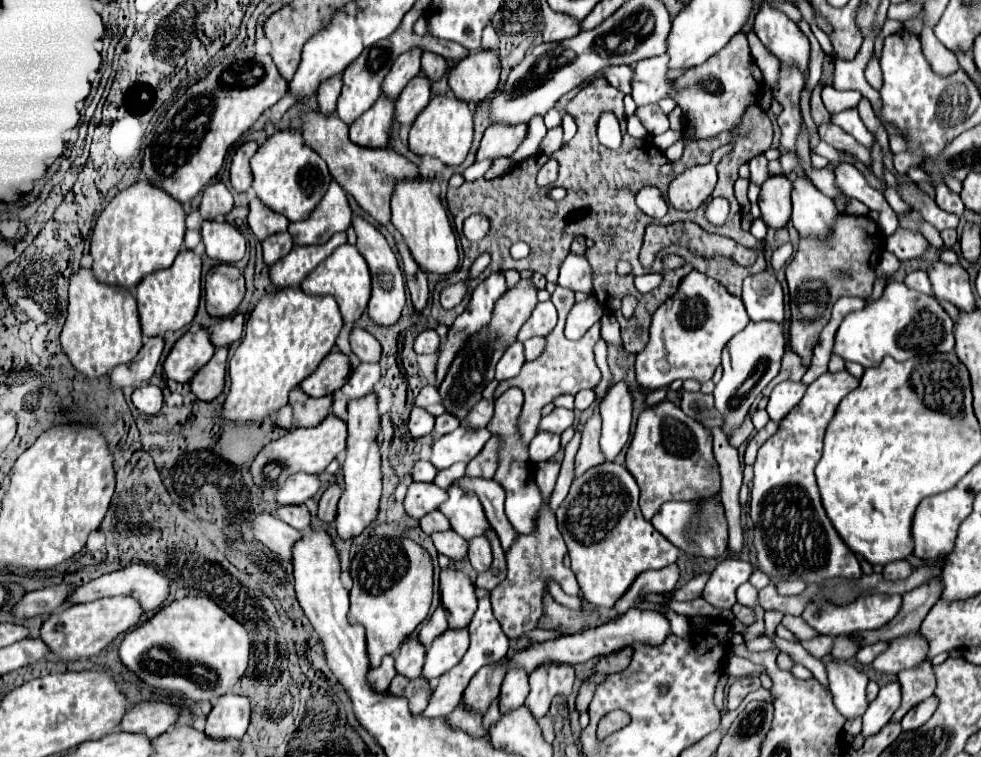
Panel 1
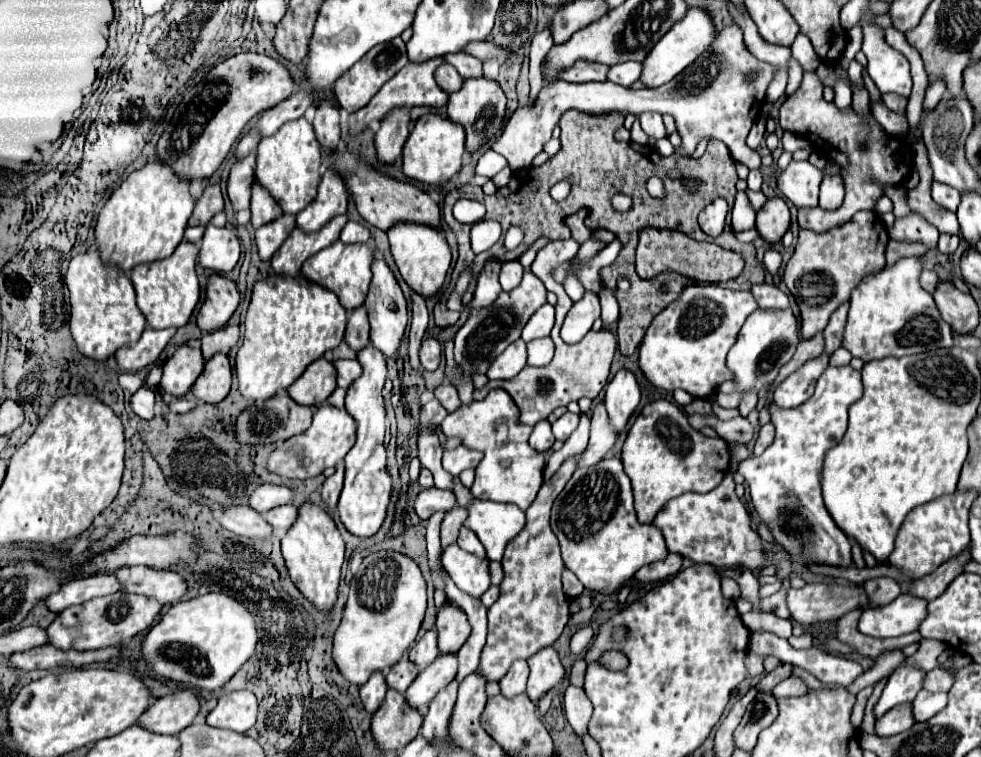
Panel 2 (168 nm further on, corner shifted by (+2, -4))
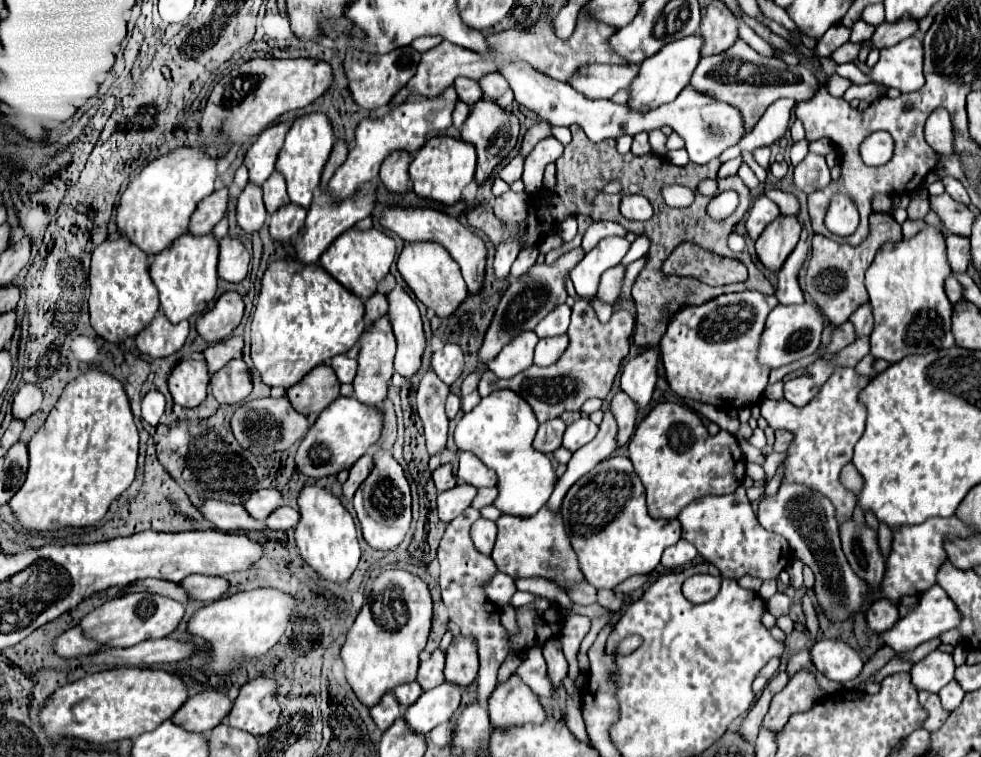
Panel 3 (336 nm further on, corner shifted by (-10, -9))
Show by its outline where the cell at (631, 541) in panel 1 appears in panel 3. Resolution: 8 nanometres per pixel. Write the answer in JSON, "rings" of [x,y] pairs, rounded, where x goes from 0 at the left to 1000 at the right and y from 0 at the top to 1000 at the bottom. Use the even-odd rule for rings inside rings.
{"rings":[[[637,601],[619,604],[594,627],[578,649],[572,680],[590,749],[609,778],[627,778],[643,760],[666,757],[676,728],[694,712],[692,686],[666,686],[660,678],[657,643]]]}

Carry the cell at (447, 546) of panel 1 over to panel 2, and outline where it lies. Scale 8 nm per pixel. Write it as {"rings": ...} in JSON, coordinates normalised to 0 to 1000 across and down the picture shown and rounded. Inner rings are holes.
{"rings":[[[458,719],[452,727],[450,745],[460,766],[482,790],[488,790],[501,774],[496,740],[488,740],[486,734],[472,729],[466,719]]]}

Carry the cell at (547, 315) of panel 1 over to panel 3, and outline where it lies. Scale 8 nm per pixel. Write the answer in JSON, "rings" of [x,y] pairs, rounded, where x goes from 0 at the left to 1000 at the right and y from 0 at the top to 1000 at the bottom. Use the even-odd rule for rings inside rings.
{"rings":[[[578,400],[568,403],[554,424],[549,424],[549,429],[545,432],[545,440],[549,445],[564,445],[564,443],[576,440],[580,432],[580,416],[582,416],[582,406]]]}

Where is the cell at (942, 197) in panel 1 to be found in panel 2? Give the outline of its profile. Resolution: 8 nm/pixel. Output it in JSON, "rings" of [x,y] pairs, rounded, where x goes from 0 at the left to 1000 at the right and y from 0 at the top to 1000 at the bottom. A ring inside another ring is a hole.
{"rings":[[[951,240],[949,243],[949,259],[957,272],[961,272],[969,280],[976,280],[976,272],[980,264],[980,254],[976,248],[969,248],[967,243],[961,243],[961,240]]]}

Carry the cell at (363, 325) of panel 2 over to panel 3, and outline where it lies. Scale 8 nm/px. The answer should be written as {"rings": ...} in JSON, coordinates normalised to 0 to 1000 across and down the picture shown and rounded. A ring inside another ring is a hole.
{"rings":[[[382,387],[372,398],[372,427],[378,429],[382,421],[394,413],[394,390],[392,387]]]}

